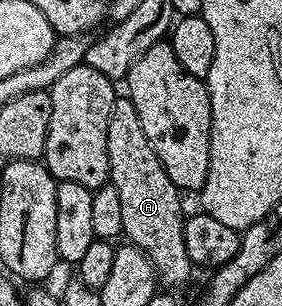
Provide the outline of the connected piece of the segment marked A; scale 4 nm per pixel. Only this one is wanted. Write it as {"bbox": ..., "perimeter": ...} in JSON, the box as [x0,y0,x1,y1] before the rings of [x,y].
{"bbox":[108,95,192,290],"perimeter":[[[118,95],[115,96],[114,102],[112,103],[112,113],[108,115],[108,167],[110,168],[110,179],[109,184],[116,187],[118,196],[120,198],[120,208],[122,217],[124,218],[124,227],[122,228],[125,240],[131,245],[135,245],[136,248],[142,249],[148,255],[148,259],[152,263],[154,268],[155,278],[159,282],[162,281],[167,290],[177,290],[177,285],[182,285],[190,277],[192,272],[192,266],[188,259],[188,251],[184,248],[184,227],[186,226],[186,217],[184,212],[182,213],[182,197],[183,194],[177,189],[172,183],[172,179],[168,179],[168,171],[160,163],[160,159],[156,155],[156,151],[152,151],[152,143],[148,143],[148,135],[144,135],[144,127],[140,127],[140,115],[136,115],[136,107],[132,107],[129,96]]]}

